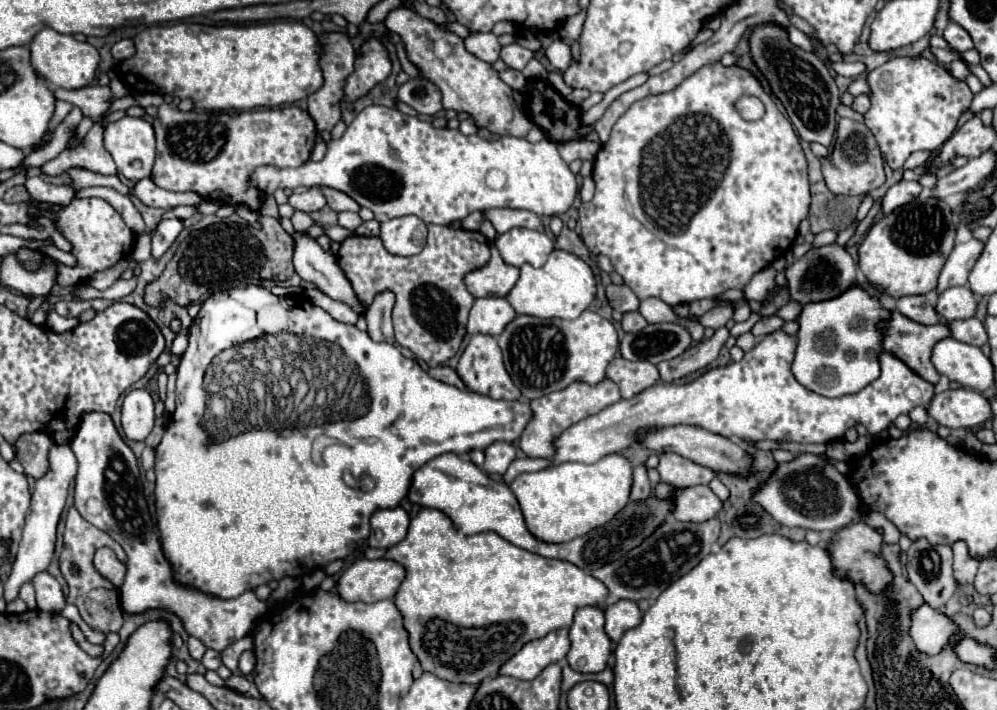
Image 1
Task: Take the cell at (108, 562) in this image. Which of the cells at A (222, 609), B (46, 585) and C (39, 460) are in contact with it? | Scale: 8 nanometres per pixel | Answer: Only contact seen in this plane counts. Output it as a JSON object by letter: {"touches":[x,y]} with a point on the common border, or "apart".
{"A":{"touches":[125,575]},"B":"apart","C":"apart"}

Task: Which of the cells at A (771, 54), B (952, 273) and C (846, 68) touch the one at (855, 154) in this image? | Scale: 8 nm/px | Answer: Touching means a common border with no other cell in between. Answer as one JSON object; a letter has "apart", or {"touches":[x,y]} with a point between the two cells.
{"A":{"touches":[834,131]},"B":"apart","C":"apart"}

